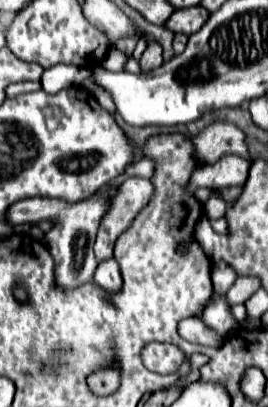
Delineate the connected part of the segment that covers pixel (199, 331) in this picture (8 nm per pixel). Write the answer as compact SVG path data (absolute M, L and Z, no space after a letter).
M200 318L182 320L178 324L178 334L184 340L194 342L194 344L202 344L202 346L218 346L218 344L222 344L222 338L214 330L206 328Z

